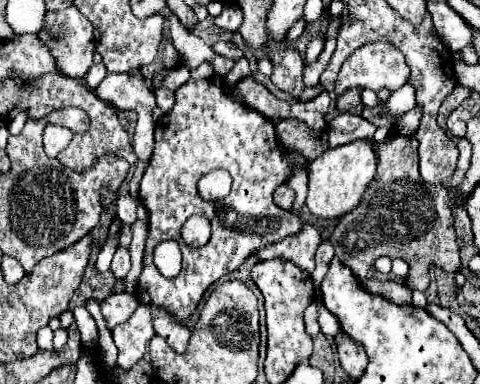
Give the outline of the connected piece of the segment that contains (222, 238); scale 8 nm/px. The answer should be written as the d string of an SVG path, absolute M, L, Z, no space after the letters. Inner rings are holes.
M209 78L209 80L189 80L185 82L179 90L175 90L175 106L171 112L163 114L157 120L155 126L155 150L151 154L149 166L143 174L141 186L139 186L139 200L147 208L149 214L149 238L147 238L147 250L143 256L143 272L139 276L139 282L135 286L135 298L145 304L145 306L157 306L167 310L171 318L177 324L187 324L191 318L193 310L197 308L203 292L221 276L237 270L251 254L255 254L259 248L279 242L285 236L291 236L301 230L301 218L295 216L293 212L281 210L279 206L273 204L273 192L291 178L293 170L299 166L301 170L309 168L309 160L295 152L295 150L285 150L281 142L277 140L275 134L275 124L267 120L261 112L255 112L255 108L247 108L247 104L237 102L233 94L225 88L223 78ZM223 168L231 174L233 178L233 188L229 196L217 202L205 202L199 196L197 182L203 174ZM201 214L209 218L213 226L213 234L209 242L201 248L187 246L181 238L181 226L183 222L193 216ZM161 240L175 240L181 246L183 252L183 270L175 278L165 278L157 266L153 264L153 248Z

